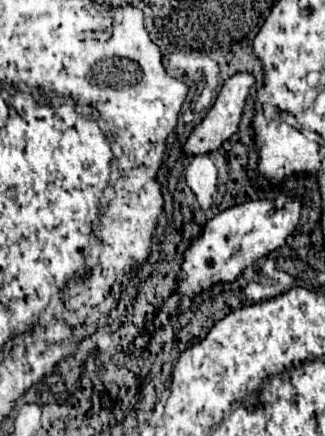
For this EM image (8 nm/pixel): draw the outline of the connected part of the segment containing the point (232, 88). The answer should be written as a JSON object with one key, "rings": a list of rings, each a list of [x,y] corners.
{"rings":[[[238,73],[238,75],[230,77],[224,83],[224,87],[220,89],[220,95],[218,95],[214,107],[208,111],[208,115],[202,119],[202,123],[194,127],[192,135],[188,137],[188,141],[184,145],[184,151],[190,155],[204,155],[204,153],[216,151],[226,139],[230,139],[238,131],[238,125],[240,125],[240,119],[242,119],[242,113],[244,113],[244,107],[246,107],[246,101],[250,97],[250,89],[254,83],[256,83],[256,79],[252,73]]]}

